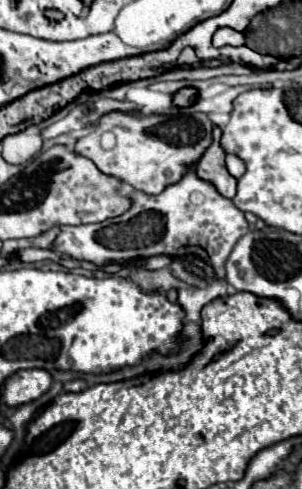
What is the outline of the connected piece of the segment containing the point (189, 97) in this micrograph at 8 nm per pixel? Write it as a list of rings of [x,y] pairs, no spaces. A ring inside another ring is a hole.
[[[182,88],[180,92],[174,94],[174,104],[176,106],[190,106],[190,104],[194,104],[196,96],[198,96],[196,88]]]

